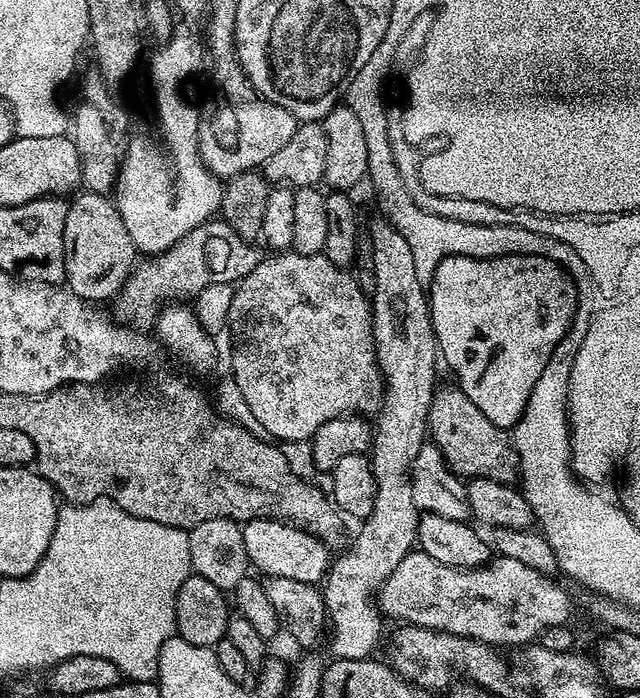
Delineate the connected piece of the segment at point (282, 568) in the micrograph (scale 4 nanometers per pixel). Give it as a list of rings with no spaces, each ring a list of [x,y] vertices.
[[[250,520],[243,525],[244,541],[246,542],[246,554],[249,565],[265,577],[277,576],[278,578],[294,578],[298,582],[319,585],[328,575],[330,567],[329,545],[323,544],[317,536],[311,536],[305,528],[297,528],[286,520]]]

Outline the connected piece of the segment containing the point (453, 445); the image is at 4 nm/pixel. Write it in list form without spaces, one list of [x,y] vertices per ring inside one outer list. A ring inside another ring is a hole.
[[[458,386],[441,387],[428,410],[428,430],[448,467],[461,478],[486,478],[499,484],[515,485],[520,478],[520,459],[512,437],[494,426]]]

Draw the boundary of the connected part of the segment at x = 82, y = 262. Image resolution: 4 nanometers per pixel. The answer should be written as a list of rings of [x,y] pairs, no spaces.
[[[81,191],[81,196],[68,205],[66,214],[66,234],[64,235],[64,275],[67,287],[74,294],[89,302],[111,301],[120,295],[122,286],[128,281],[128,275],[138,263],[138,253],[130,233],[126,230],[126,222],[122,222],[122,214],[115,203],[105,193]]]

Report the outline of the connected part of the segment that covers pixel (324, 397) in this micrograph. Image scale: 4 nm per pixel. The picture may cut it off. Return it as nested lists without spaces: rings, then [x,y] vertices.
[[[291,250],[265,255],[260,264],[254,266],[254,270],[250,270],[250,274],[243,276],[235,285],[226,328],[229,333],[232,331],[231,379],[235,380],[238,389],[241,390],[242,397],[250,406],[250,411],[254,414],[257,425],[261,429],[264,427],[269,432],[267,435],[273,441],[308,442],[322,425],[334,418],[353,414],[368,418],[379,413],[380,406],[384,402],[384,375],[380,373],[380,367],[376,365],[370,300],[365,289],[361,288],[359,279],[351,271],[339,268],[334,262],[330,262],[330,258],[326,258],[322,254],[298,254]]]

